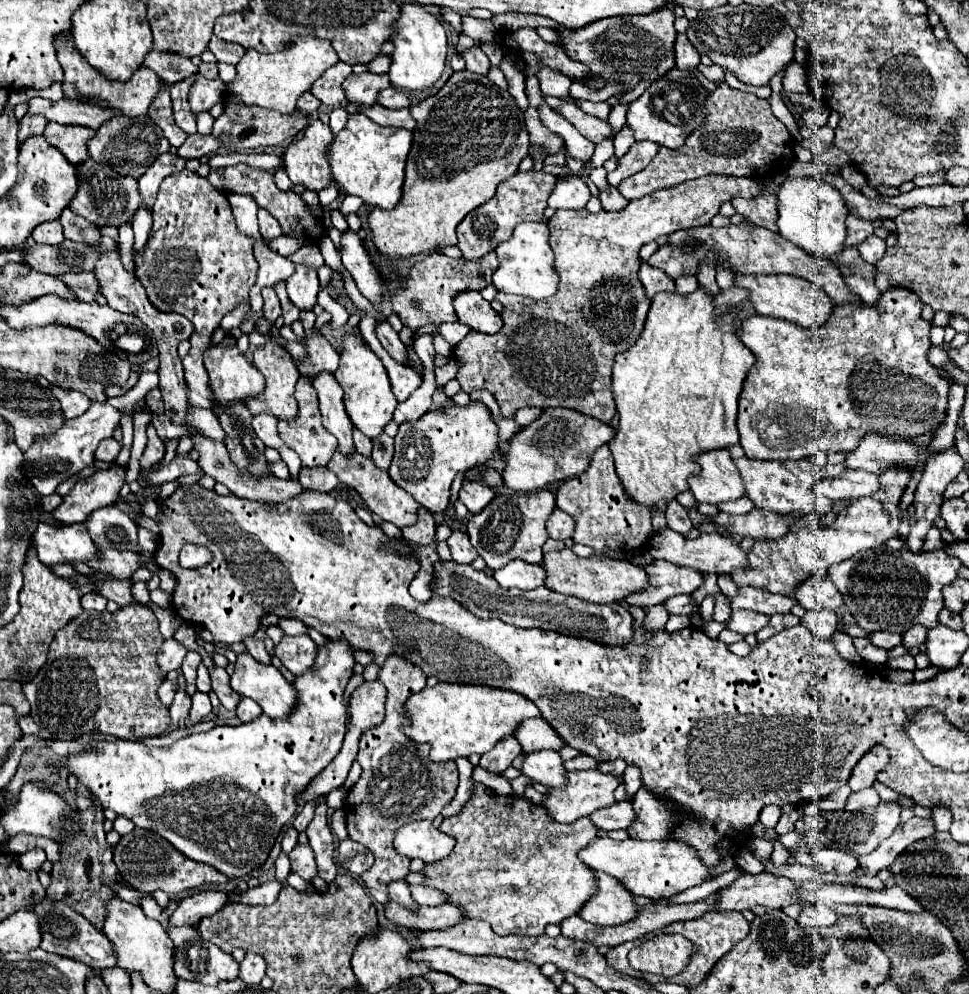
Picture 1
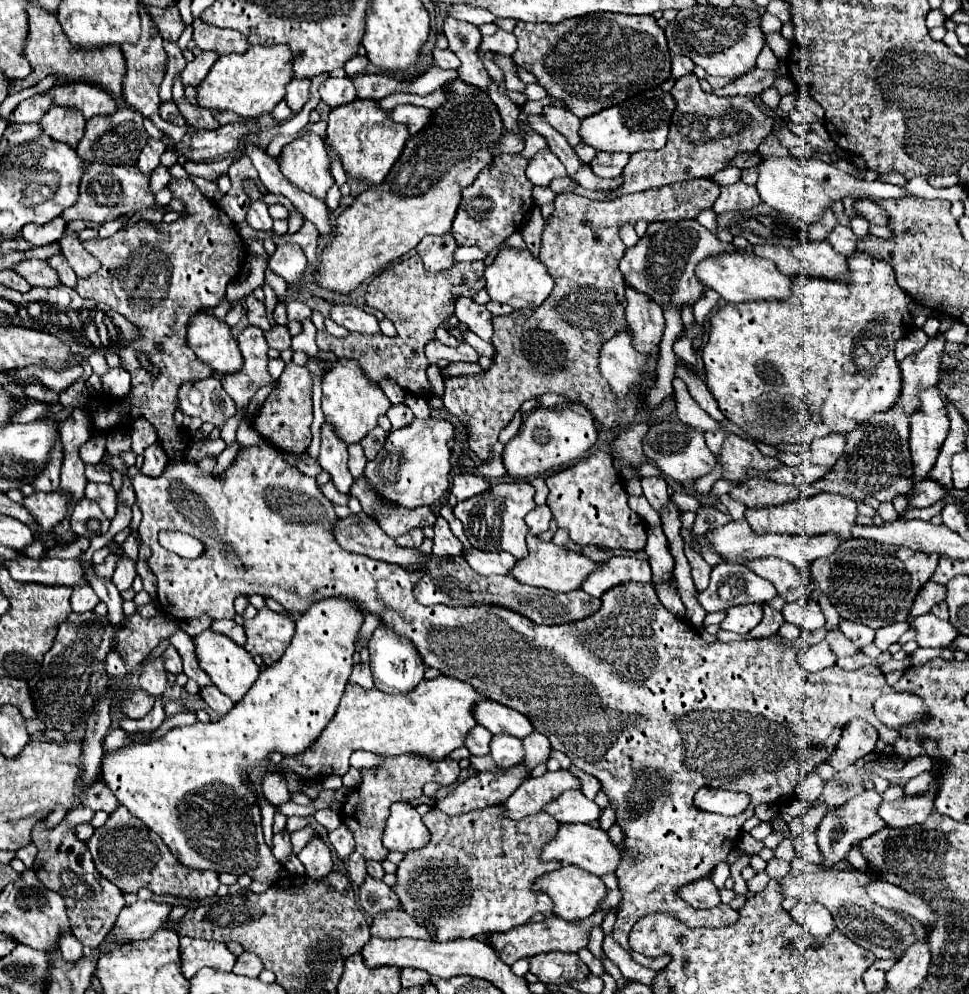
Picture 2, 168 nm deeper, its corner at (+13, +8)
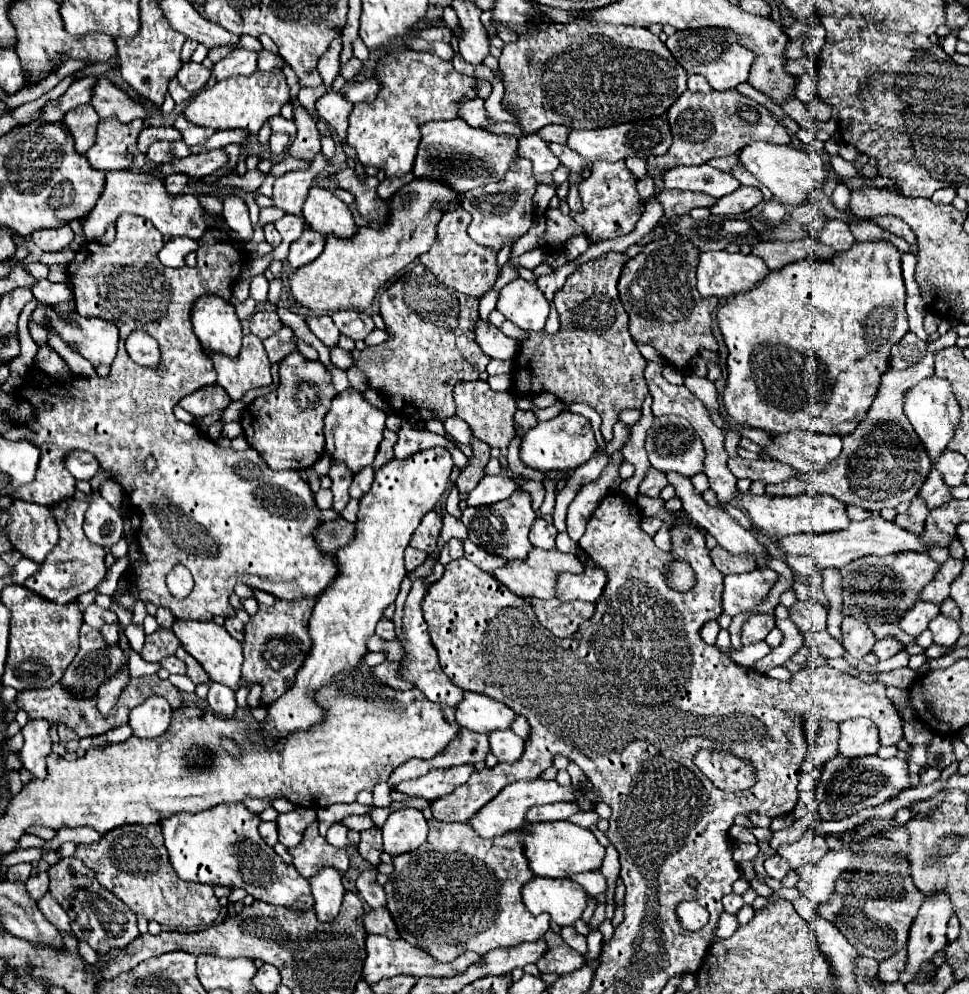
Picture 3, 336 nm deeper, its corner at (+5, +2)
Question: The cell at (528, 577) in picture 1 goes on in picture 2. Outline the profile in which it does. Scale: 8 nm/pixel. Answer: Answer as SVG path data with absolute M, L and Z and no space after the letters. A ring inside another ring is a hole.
M474 547L462 551L466 563L480 575L508 575L516 559L506 551L476 551Z

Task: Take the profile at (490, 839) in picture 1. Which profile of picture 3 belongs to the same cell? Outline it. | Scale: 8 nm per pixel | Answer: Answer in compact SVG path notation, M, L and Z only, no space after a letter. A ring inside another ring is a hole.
M430 819L428 821L430 825L430 833L428 833L428 839L424 845L420 845L414 853L406 853L406 855L398 855L394 859L394 873L390 875L390 881L384 885L386 889L386 895L388 895L388 911L392 913L396 925L398 925L398 931L400 931L400 937L404 941L408 941L410 945L414 947L420 947L424 951L428 951L434 959L438 961L454 961L460 953L464 951L474 951L474 953L480 953L480 955L486 955L488 951L492 949L498 949L498 947L514 947L514 945L520 945L524 941L538 941L540 937L544 937L544 933L550 929L550 915L548 913L542 913L542 915L532 915L524 901L522 901L522 885L526 885L526 881L532 881L534 879L534 873L530 869L530 863L526 859L526 853L524 853L524 833L520 831L512 831L512 833L506 833L502 837L494 837L494 839L482 839L470 825L466 823L444 823L444 821L436 821L436 819Z

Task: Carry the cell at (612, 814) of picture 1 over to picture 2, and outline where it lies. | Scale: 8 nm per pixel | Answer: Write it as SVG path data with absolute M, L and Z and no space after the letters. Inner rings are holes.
M566 791L554 799L554 803L548 803L542 811L550 813L558 823L592 823L600 817L600 807L586 799L582 791Z

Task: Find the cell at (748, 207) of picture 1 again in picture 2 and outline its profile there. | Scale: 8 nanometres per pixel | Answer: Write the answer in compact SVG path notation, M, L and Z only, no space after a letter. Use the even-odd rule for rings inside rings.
M738 181L734 185L720 187L720 197L714 201L712 209L714 209L714 213L746 211L746 209L752 209L758 203L760 203L760 197L758 197L756 187Z

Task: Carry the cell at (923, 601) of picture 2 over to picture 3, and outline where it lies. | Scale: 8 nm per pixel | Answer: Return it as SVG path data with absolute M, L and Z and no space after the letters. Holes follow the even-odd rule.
M918 601L918 605L914 605L914 609L906 613L906 617L902 617L900 629L912 637L918 637L928 627L928 621L934 619L938 613L940 613L940 605L932 601Z

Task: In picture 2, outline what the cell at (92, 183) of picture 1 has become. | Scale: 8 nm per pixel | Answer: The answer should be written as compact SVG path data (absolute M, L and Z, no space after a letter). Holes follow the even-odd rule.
M92 163L86 169L86 175L82 177L80 185L80 197L76 205L66 209L62 217L66 221L74 219L86 219L94 221L98 225L106 221L114 221L126 213L140 213L156 209L156 199L154 193L150 191L150 177L142 175L136 165L102 165L102 163Z

